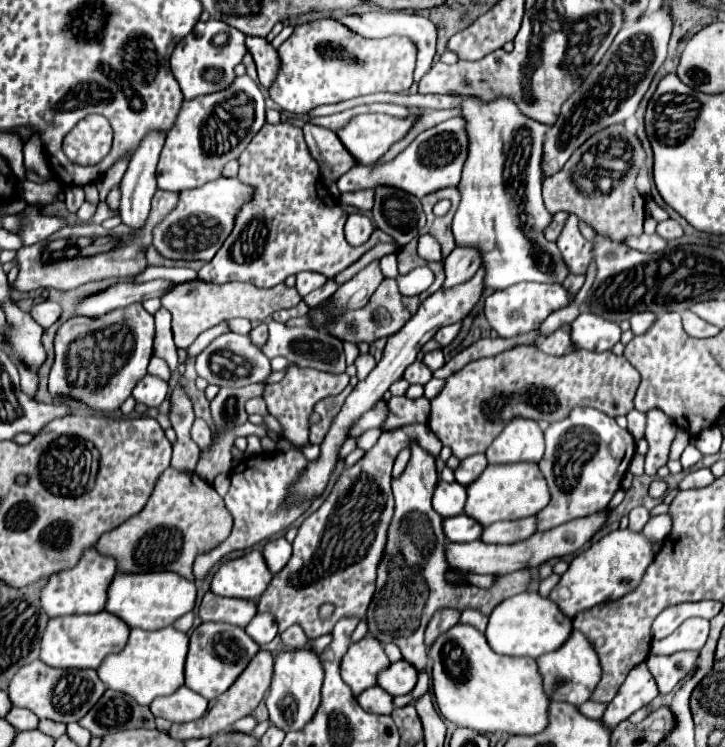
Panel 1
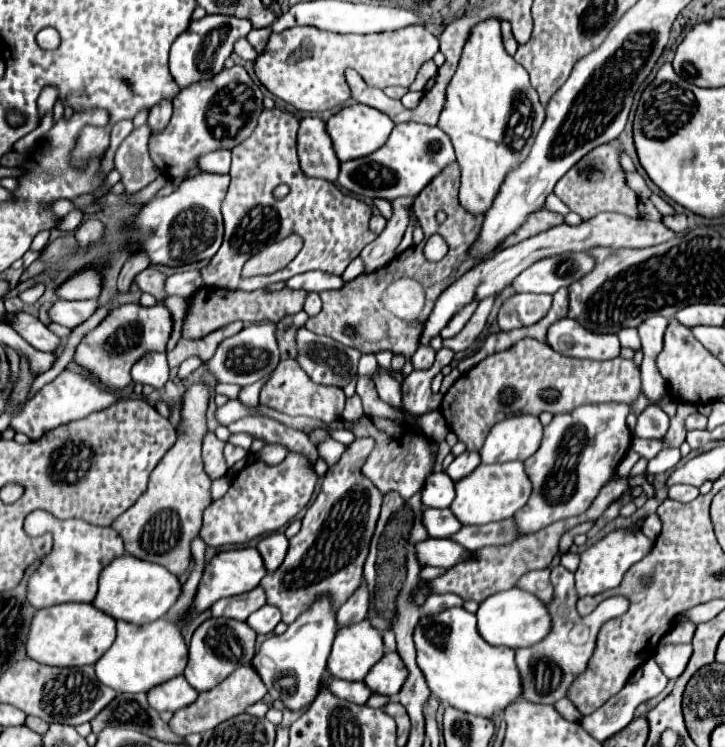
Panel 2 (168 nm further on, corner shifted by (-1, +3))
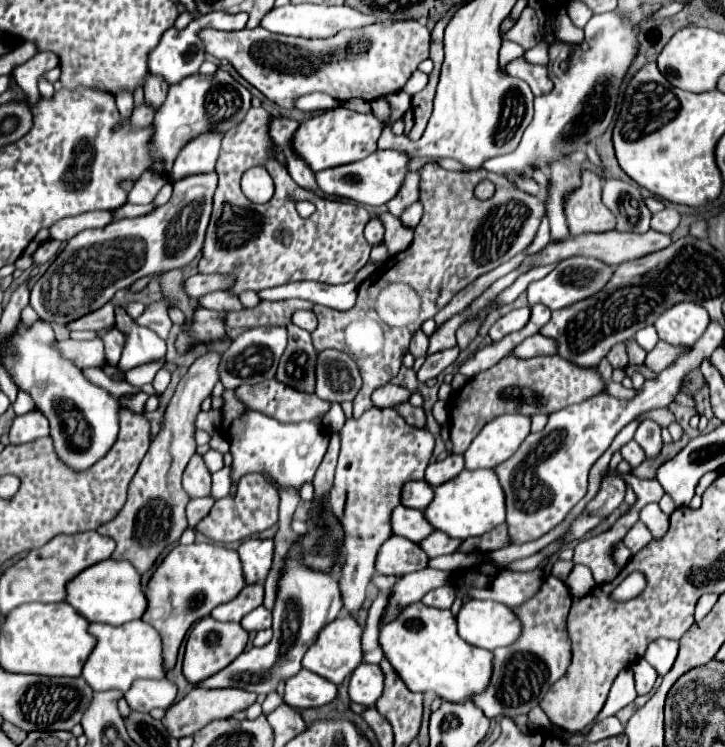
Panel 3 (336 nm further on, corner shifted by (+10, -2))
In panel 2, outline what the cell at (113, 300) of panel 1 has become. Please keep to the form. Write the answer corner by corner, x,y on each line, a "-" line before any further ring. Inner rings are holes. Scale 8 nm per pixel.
198,270
180,272
166,278
166,292
170,296
192,296
192,290
200,290
200,286
204,286
204,280

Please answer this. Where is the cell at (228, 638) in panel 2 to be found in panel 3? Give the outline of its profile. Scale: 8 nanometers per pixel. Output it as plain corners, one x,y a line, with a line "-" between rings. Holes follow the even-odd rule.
211,617
197,621
187,637
187,649
183,659
183,675
191,685
205,681
207,677
225,669
247,645
247,631
239,623
221,623

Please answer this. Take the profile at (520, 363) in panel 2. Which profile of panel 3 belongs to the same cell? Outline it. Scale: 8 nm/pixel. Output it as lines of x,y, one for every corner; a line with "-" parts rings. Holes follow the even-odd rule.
505,355
497,365
469,379
459,391
453,391
453,397
447,401
453,453
465,453
479,431
495,417
507,413
521,413
527,417
537,413
551,415
559,409
565,409
567,405
583,403
599,393
605,393
605,387
607,383
603,381
599,369
579,367
561,355
531,359

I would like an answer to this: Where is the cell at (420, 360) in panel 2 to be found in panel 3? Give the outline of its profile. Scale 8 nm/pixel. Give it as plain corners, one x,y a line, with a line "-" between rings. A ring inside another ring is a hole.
421,329
415,331
415,335
413,335
413,339
411,339
411,345
409,345
411,355
413,355
415,359
425,357
425,355
427,355
427,347
429,347
429,337
427,337

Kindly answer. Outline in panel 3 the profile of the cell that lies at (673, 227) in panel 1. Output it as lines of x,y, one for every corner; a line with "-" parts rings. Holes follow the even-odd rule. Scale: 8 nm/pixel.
663,209
663,211
659,211
659,213
653,215
651,229
659,231
659,233
671,235
677,229
679,221
681,221
681,217
679,217
679,213
675,209

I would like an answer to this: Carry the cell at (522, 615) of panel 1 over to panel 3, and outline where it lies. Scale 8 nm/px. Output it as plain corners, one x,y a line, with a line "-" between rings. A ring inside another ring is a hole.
469,601
461,607
457,613
457,627
459,627
459,637
465,639
469,645
481,647
495,651
497,647
507,647
513,645
521,637
521,621
515,615
515,611
503,603
495,601

